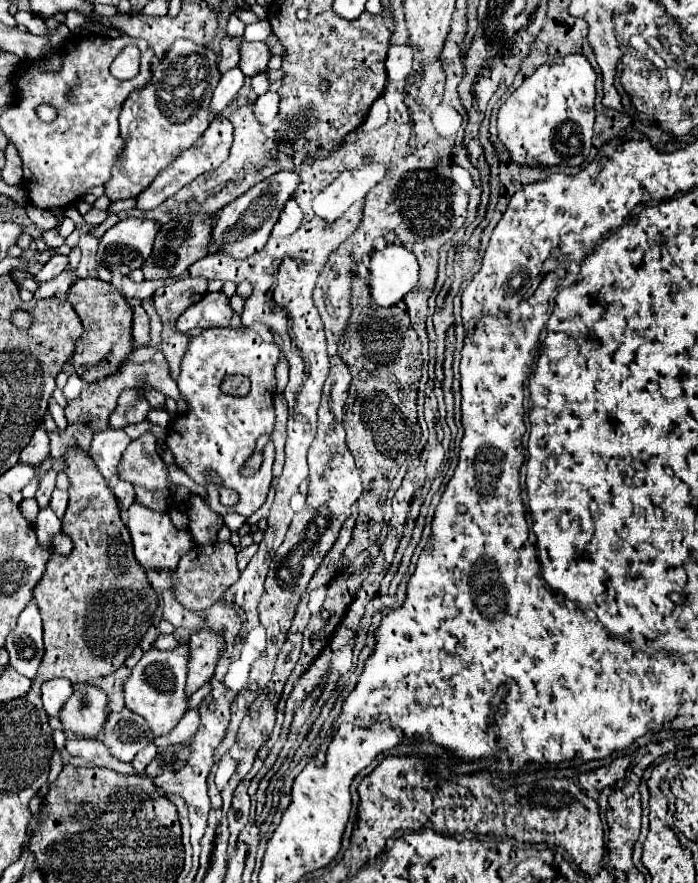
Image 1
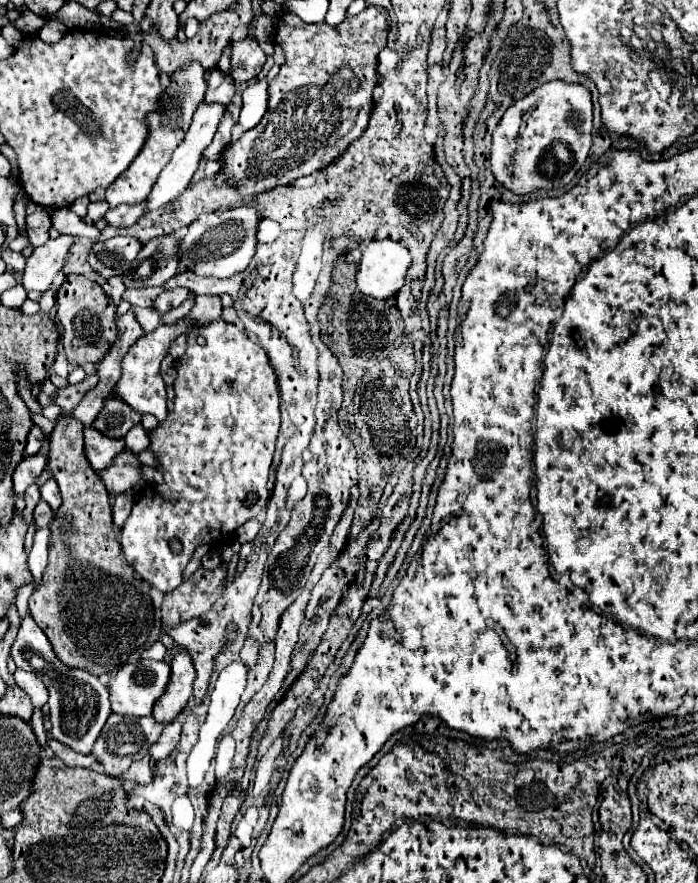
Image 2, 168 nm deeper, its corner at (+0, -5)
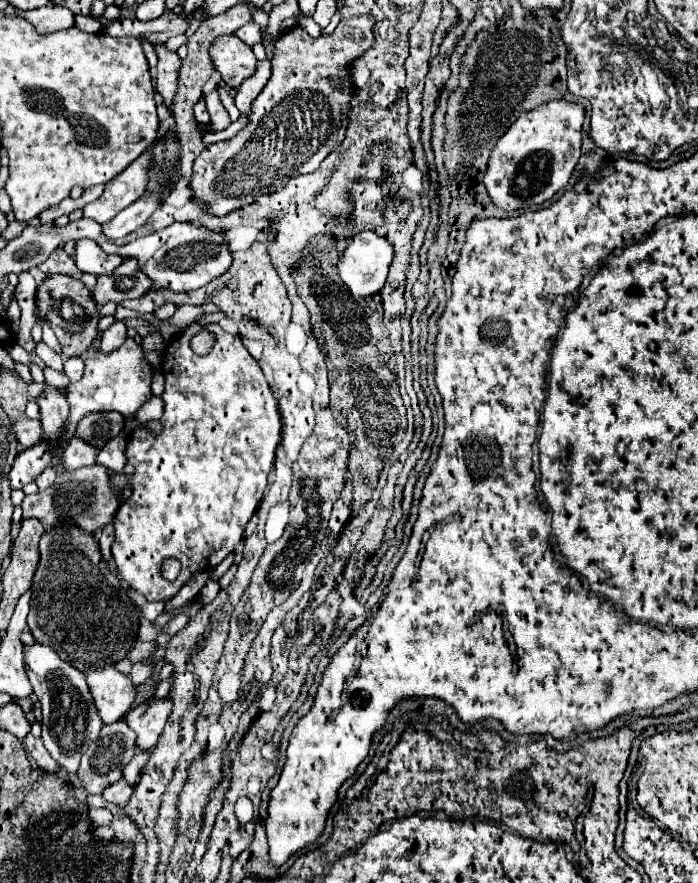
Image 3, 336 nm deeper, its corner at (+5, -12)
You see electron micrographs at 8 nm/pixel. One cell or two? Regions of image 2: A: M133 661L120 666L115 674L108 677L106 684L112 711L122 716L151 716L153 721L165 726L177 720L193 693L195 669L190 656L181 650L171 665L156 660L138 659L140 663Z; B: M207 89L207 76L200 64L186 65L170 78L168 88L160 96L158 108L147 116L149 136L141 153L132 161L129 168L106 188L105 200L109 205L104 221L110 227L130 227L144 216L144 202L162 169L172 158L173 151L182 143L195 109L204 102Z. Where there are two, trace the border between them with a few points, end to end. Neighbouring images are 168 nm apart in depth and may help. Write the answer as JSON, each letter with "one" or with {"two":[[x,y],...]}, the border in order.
{"A":{"two":[[171,665],[165,688],[153,703],[151,715]]},"B":{"two":[[143,204],[121,204],[109,208]]}}

